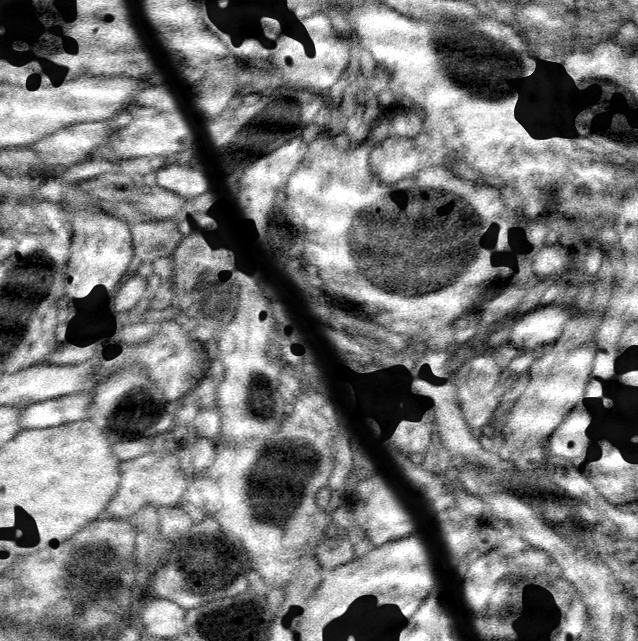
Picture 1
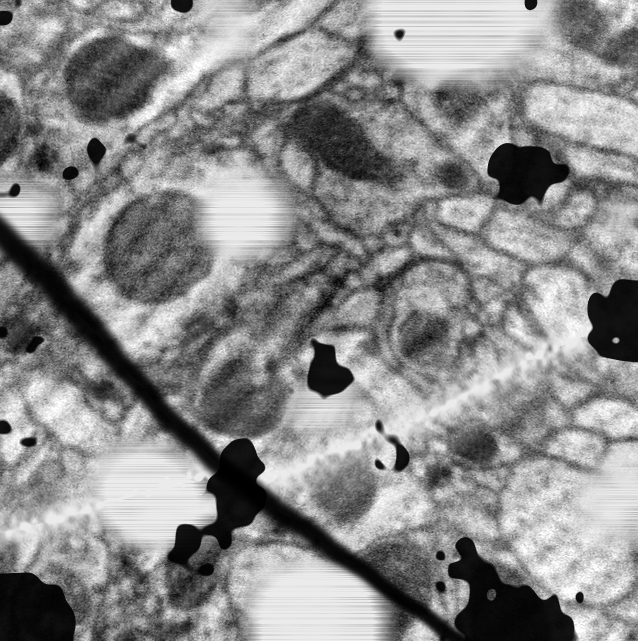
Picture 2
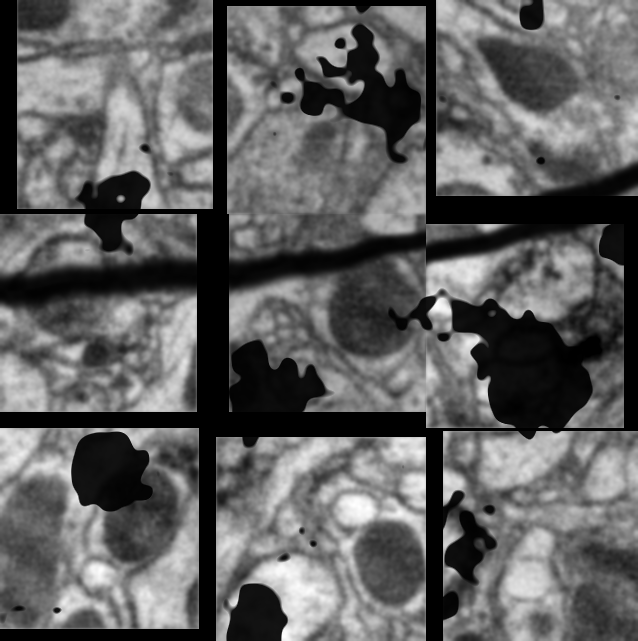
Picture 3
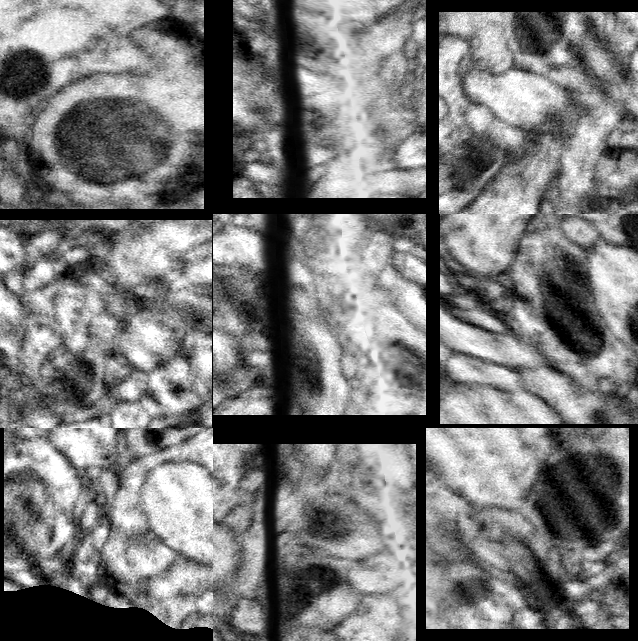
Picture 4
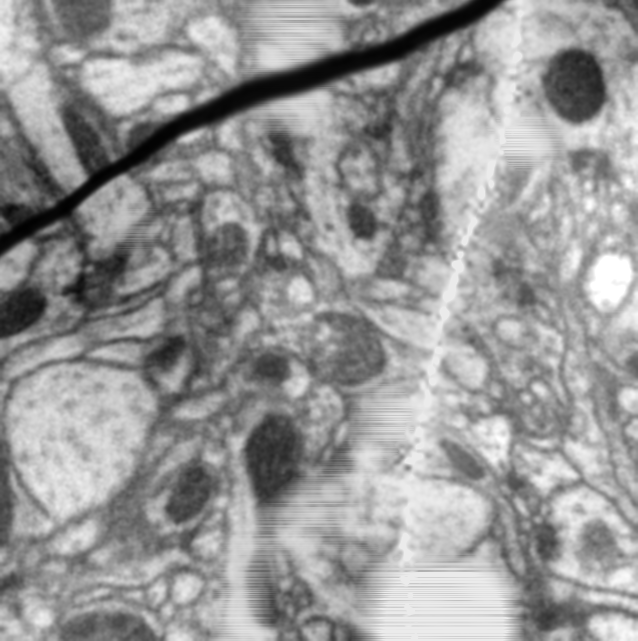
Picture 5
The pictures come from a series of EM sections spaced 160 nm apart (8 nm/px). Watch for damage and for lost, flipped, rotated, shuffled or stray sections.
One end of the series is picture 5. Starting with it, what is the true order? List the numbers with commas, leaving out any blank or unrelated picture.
5, 4, 1, 2, 3

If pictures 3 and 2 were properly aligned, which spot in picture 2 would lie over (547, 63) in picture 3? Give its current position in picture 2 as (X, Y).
(111, 56)

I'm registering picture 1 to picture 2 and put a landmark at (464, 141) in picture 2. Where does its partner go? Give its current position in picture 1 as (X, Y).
(179, 130)

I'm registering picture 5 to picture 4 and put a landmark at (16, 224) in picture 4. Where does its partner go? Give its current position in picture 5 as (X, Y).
(574, 257)

